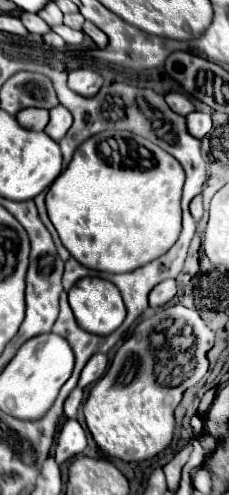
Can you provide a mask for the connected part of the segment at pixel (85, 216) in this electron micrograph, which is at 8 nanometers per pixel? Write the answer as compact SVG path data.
M103 131L79 145L45 203L71 257L95 271L125 273L155 261L177 241L183 183L183 167L159 145L129 131Z

